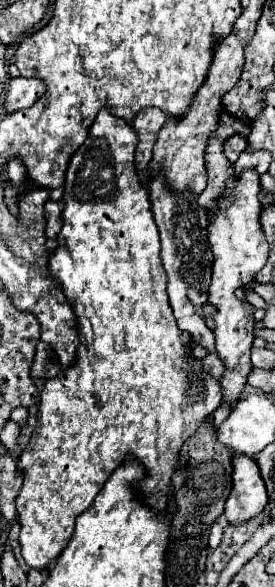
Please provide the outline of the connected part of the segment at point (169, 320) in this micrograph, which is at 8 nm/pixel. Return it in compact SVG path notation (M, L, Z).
M104 106L94 124L88 130L88 140L76 150L76 154L70 158L68 170L66 170L66 180L64 180L64 210L62 210L62 230L56 236L58 246L50 252L48 256L48 272L52 276L54 282L60 284L66 300L70 302L74 316L76 316L76 328L80 334L80 350L76 352L74 364L70 364L60 378L50 378L46 380L42 394L40 394L40 406L38 406L38 414L36 414L36 428L30 436L30 442L26 444L26 452L20 454L18 458L18 466L24 472L24 484L18 492L16 498L16 510L18 510L18 522L20 522L20 548L22 548L22 556L26 560L26 564L30 568L46 568L52 560L58 558L58 554L64 550L64 546L68 544L70 536L74 534L74 520L78 514L82 514L84 510L88 510L96 498L96 494L102 490L104 482L108 480L108 476L116 470L116 466L120 464L120 460L124 460L126 456L138 458L146 470L148 476L146 480L138 482L138 490L144 496L146 504L150 504L152 508L166 508L168 504L168 494L170 494L170 476L176 468L178 462L178 450L184 444L184 440L188 436L192 436L196 432L196 428L204 422L204 418L208 414L212 414L218 404L220 404L220 382L212 380L210 376L202 378L202 362L190 356L192 350L192 338L180 330L176 326L172 308L168 304L167 275L160 262L160 236L152 218L152 208L150 208L150 200L148 200L148 188L140 182L138 178L138 170L134 164L134 150L136 150L136 130L130 126L128 120L112 116L108 112L108 108Z

